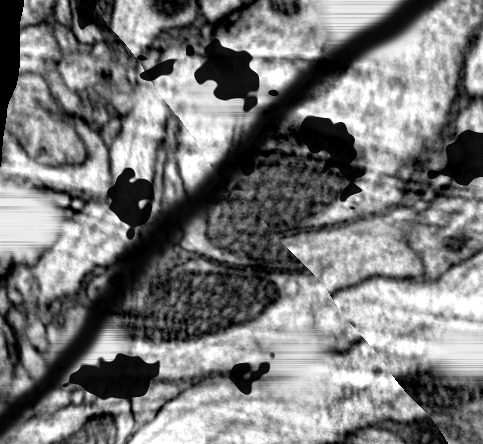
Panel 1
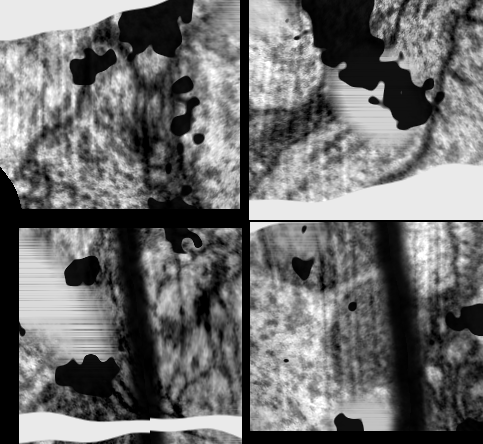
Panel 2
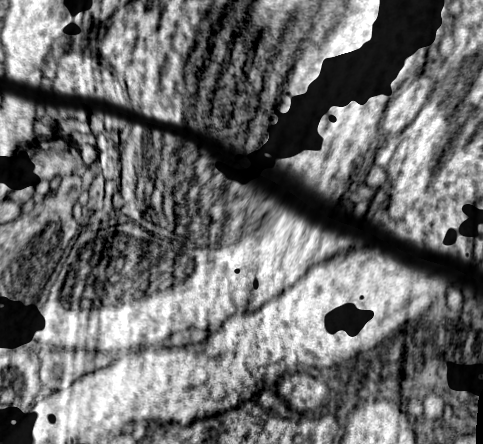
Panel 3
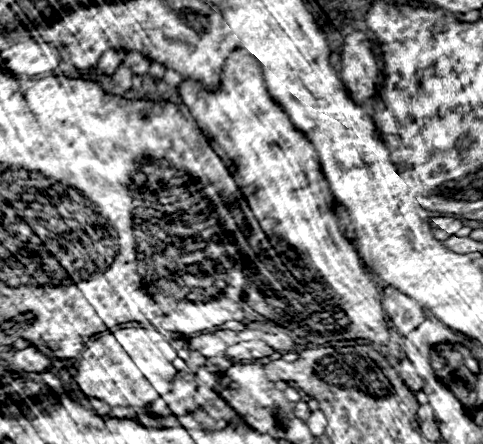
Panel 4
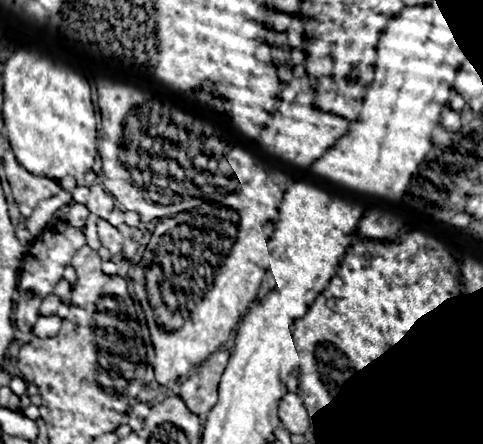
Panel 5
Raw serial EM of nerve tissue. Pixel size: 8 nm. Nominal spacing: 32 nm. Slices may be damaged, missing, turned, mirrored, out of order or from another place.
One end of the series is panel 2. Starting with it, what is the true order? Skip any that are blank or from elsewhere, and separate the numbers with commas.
2, 3, 5, 1, 4

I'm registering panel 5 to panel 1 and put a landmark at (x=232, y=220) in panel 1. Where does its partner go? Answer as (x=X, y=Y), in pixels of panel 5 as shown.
(x=161, y=178)

